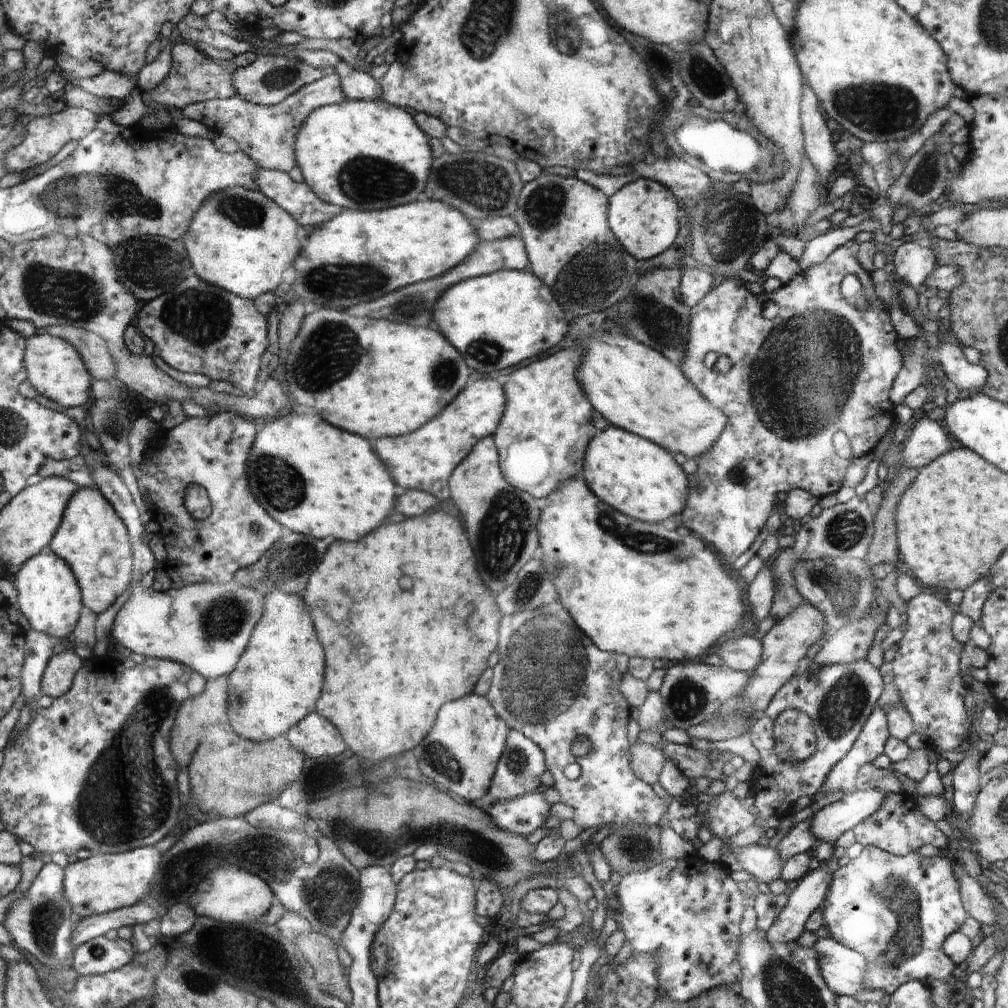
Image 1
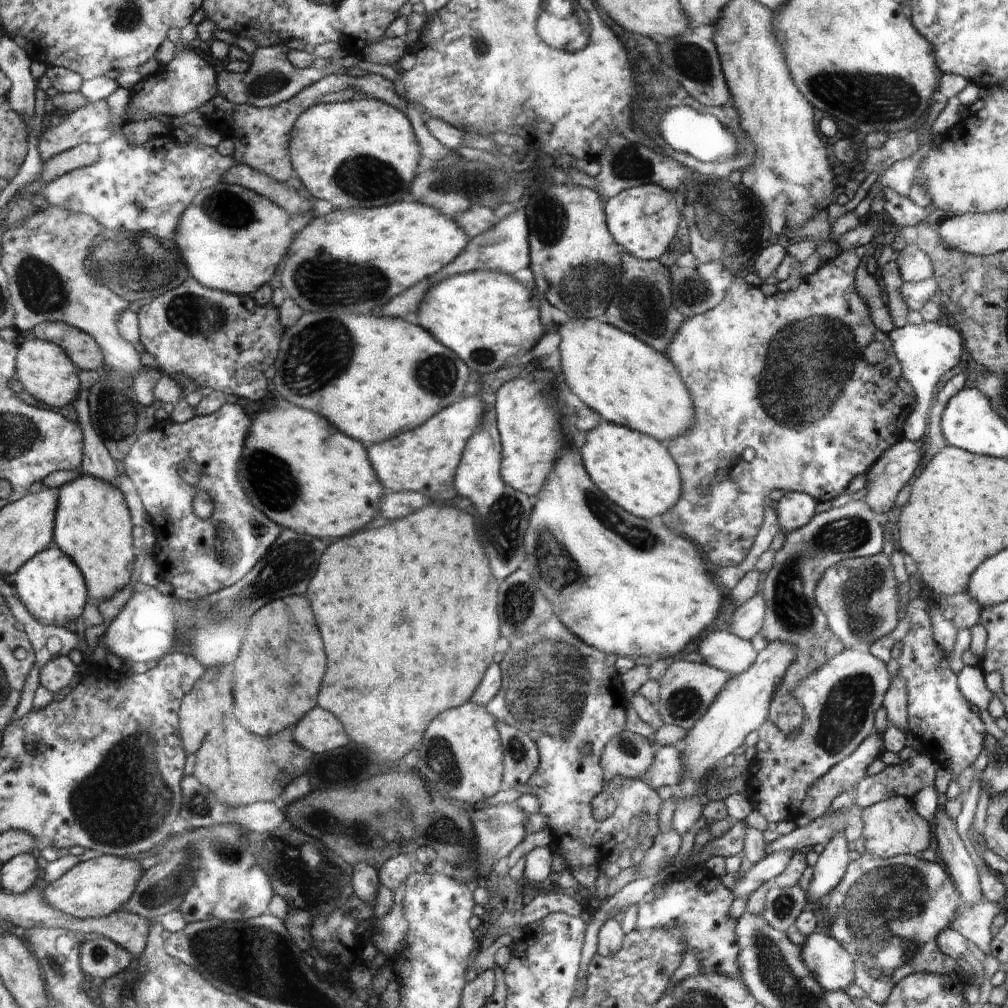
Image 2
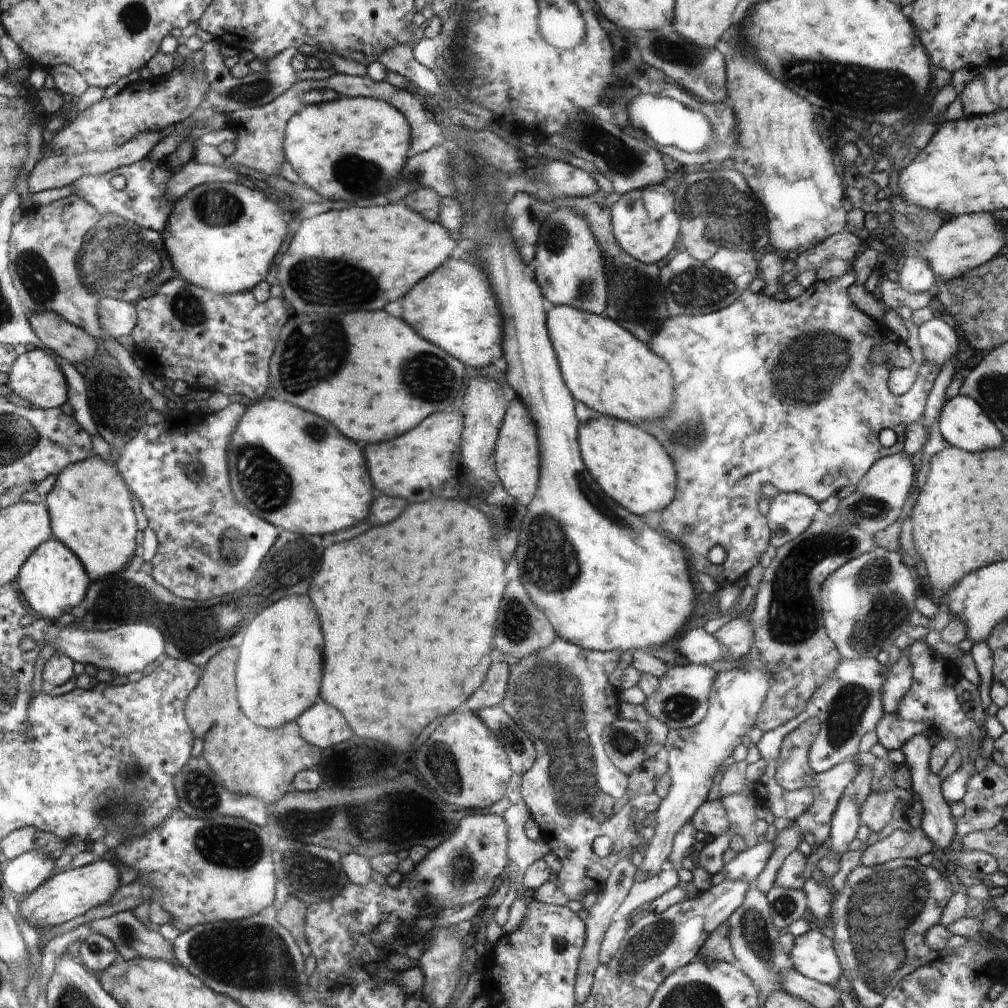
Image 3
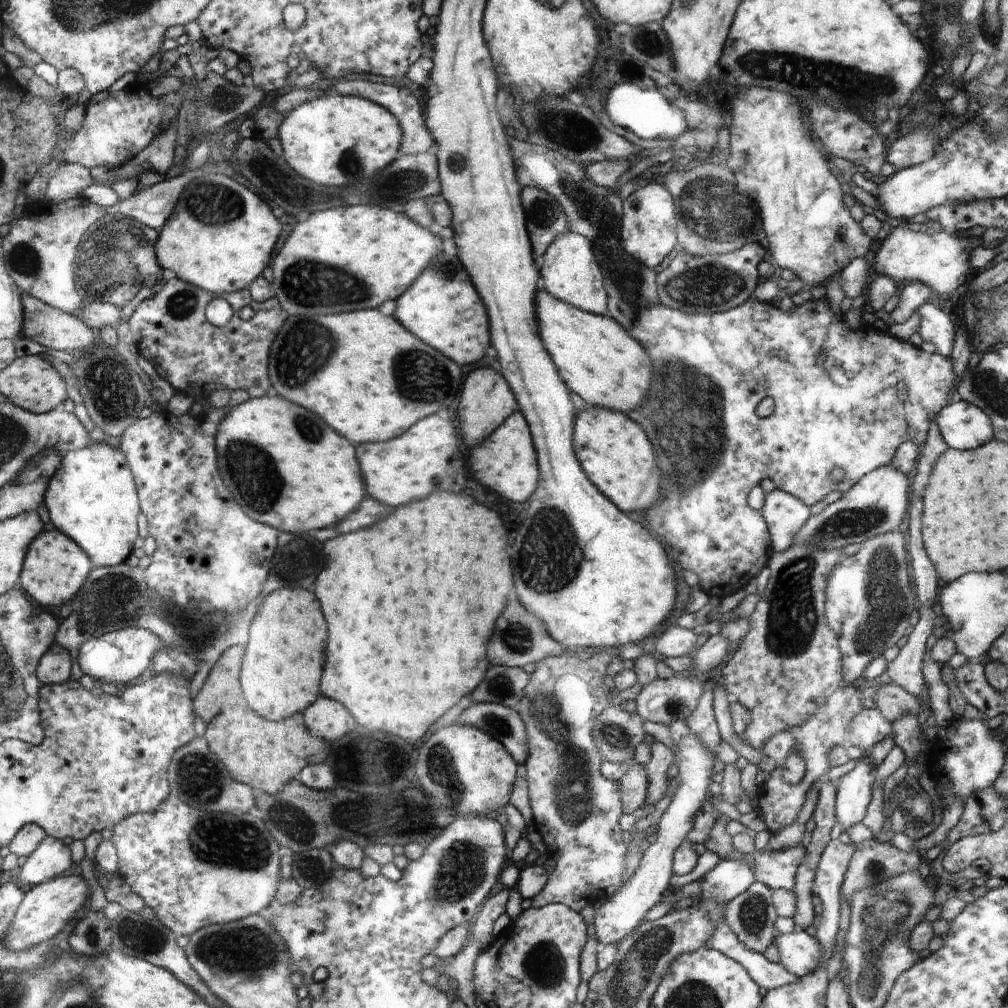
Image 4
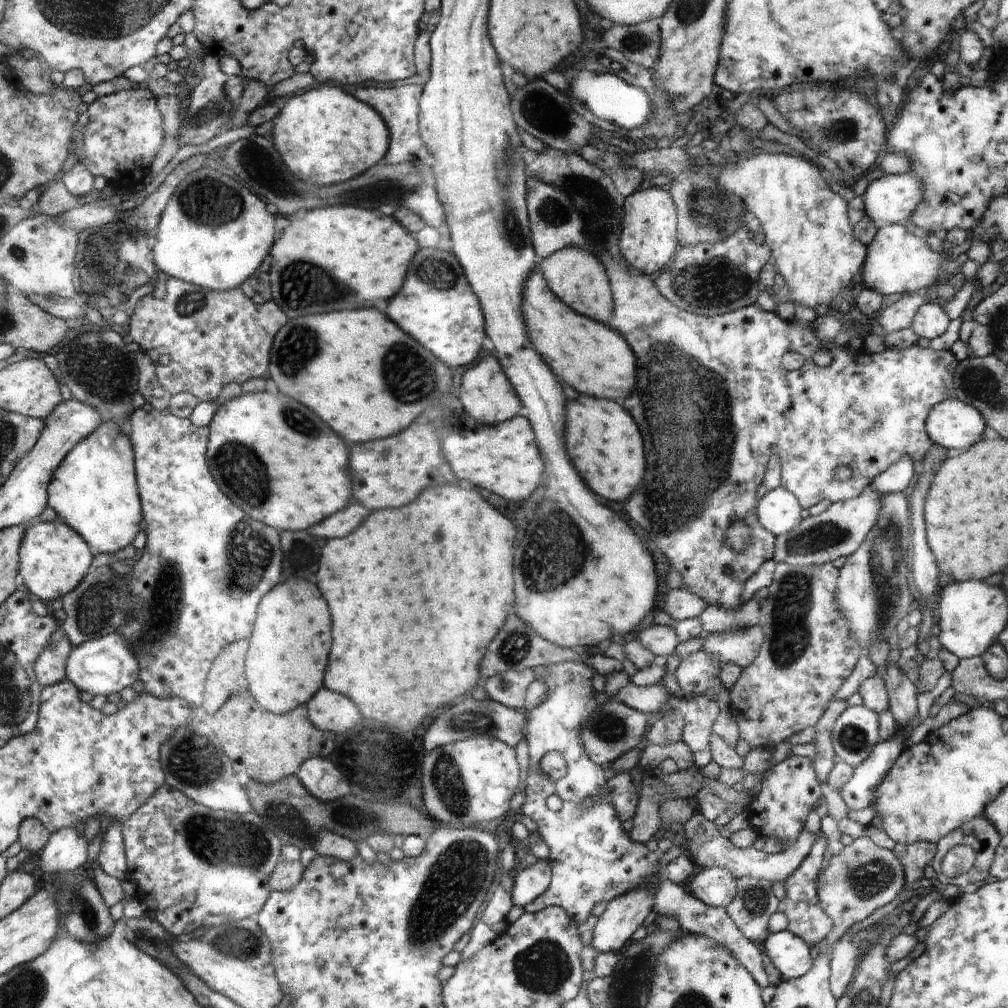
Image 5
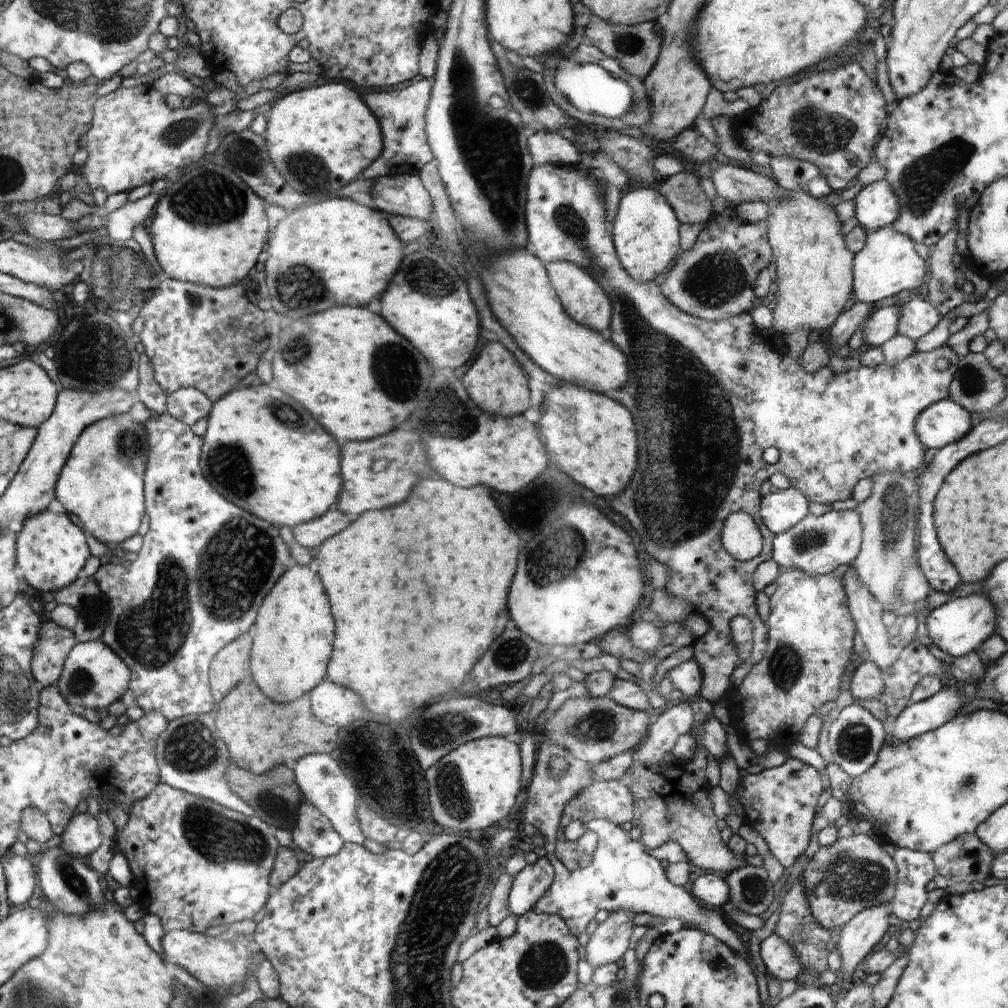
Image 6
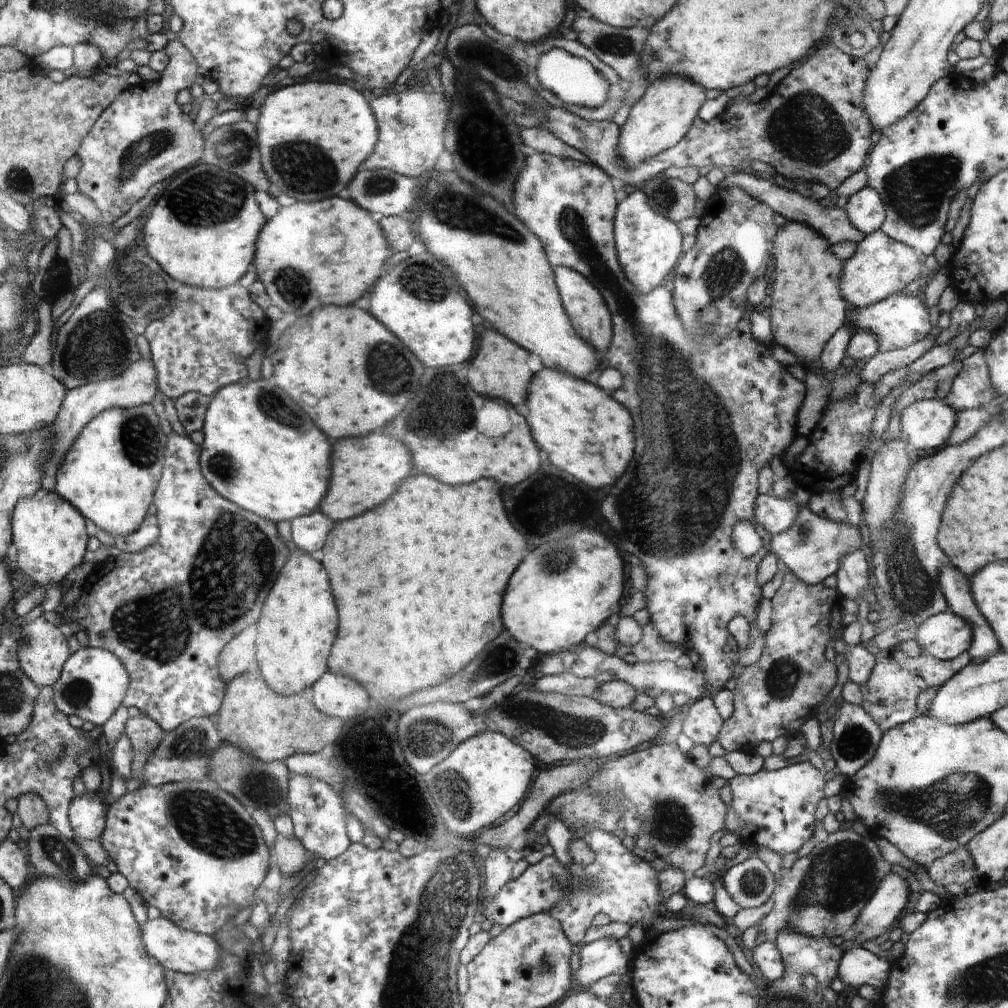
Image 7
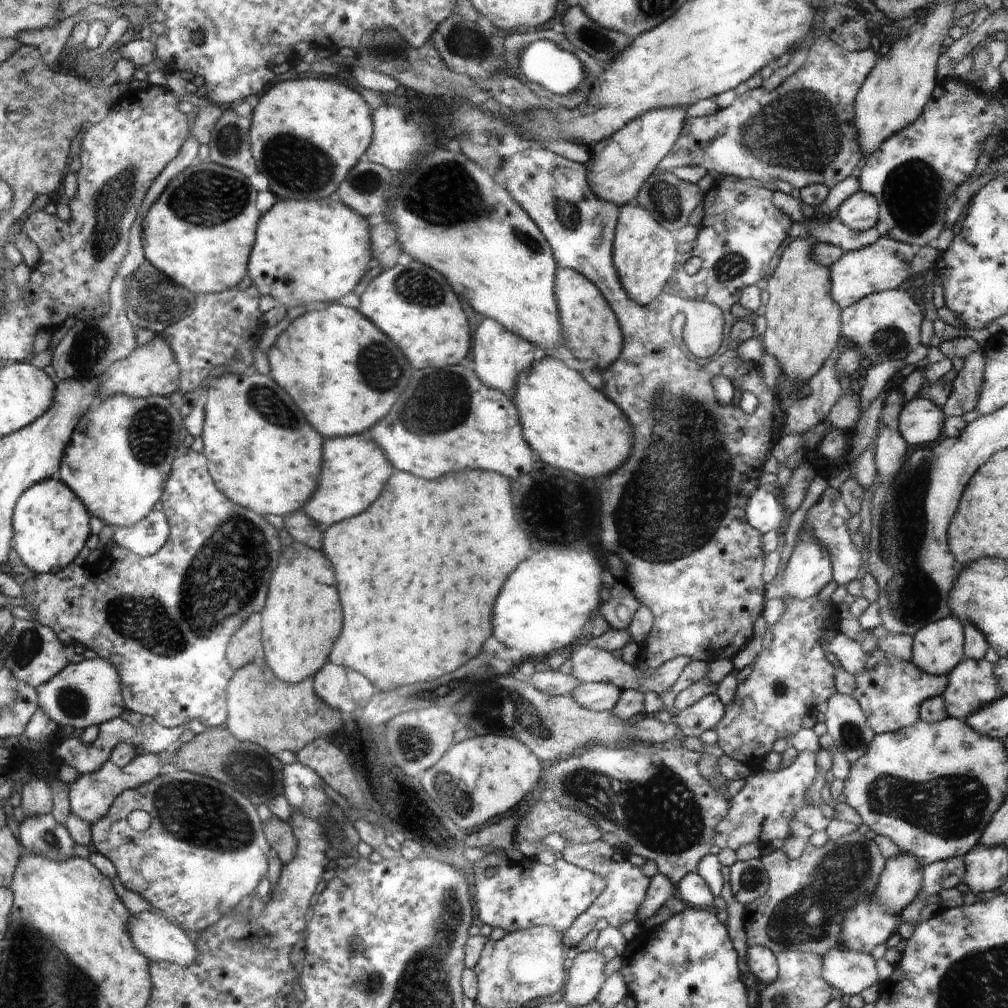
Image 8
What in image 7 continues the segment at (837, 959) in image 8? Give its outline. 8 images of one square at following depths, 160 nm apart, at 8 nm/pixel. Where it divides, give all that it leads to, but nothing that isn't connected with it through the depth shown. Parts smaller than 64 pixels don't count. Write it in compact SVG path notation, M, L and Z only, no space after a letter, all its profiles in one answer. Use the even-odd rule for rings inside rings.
M846 945L838 956L839 979L844 985L860 987L870 984L884 987L890 964L861 946Z

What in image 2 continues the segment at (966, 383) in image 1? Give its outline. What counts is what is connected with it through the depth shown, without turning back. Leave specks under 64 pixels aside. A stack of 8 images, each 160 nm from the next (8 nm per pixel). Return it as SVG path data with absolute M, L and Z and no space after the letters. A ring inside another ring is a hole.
M940 320L923 321L919 325L908 323L891 330L888 336L891 338L896 358L901 364L901 376L910 383L910 386L917 386L915 407L907 416L902 432L906 439L918 443L925 439L924 432L929 423L929 412L935 403L932 401L935 395L931 390L932 384L939 380L944 381L944 376L948 376L948 372L952 372L954 366L967 361L963 338L956 328L940 323Z

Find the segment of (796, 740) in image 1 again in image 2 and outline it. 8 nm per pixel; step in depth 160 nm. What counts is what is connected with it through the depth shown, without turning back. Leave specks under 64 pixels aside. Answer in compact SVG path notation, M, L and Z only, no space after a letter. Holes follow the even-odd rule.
M863 500L818 513L810 523L785 536L783 546L774 554L772 566L762 577L760 593L767 605L760 636L768 643L774 641L794 645L798 656L783 678L778 692L771 700L766 723L792 733L804 724L803 705L794 696L795 686L809 674L816 672L830 659L843 651L843 642L831 631L827 615L816 604L815 590L828 568L854 556L874 556L884 546L883 526Z

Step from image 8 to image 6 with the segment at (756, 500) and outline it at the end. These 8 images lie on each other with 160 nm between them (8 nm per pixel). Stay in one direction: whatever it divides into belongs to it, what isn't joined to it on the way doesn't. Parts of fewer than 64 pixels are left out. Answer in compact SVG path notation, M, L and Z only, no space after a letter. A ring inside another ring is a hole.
M794 487L773 489L761 500L760 518L766 529L775 535L786 532L808 514L807 497Z

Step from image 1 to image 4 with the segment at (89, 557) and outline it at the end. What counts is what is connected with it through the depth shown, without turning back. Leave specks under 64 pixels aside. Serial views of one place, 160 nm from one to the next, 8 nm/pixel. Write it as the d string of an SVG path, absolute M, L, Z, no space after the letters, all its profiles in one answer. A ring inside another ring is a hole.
M91 440L91 443L78 451L72 451L62 458L62 466L50 480L46 492L46 508L50 516L50 526L56 527L66 536L72 536L88 556L92 556L92 564L108 567L124 562L130 556L132 544L136 540L136 518L140 514L134 474L128 466L127 457L116 447L106 441Z

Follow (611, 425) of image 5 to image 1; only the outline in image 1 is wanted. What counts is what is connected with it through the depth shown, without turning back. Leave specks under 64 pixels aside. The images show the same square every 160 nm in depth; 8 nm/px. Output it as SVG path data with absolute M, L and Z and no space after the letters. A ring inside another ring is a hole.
M615 426L600 431L600 434L591 440L583 464L582 477L587 481L591 491L607 505L619 509L626 516L647 523L662 522L668 516L674 518L678 512L684 510L687 504L686 496L689 495L686 474L674 462L668 449L662 448L659 444L638 436L636 433Z

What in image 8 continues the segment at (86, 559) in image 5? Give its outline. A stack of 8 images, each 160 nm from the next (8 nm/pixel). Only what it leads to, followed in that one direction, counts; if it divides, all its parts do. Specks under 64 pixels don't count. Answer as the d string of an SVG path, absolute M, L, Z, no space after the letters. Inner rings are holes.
M52 477L28 487L15 510L15 549L35 574L66 568L90 536L90 516L79 496L59 478Z

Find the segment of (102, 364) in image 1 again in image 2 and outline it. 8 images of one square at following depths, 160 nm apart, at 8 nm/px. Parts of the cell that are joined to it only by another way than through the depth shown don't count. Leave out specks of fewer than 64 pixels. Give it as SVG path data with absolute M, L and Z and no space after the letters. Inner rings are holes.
M46 321L34 327L32 334L37 339L60 345L70 356L76 368L80 370L100 371L102 364L102 352L95 337L61 322Z

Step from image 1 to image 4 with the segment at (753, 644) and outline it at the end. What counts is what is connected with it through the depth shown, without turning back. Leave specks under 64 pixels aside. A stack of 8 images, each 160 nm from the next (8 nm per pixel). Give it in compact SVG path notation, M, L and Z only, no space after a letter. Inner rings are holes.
M670 626L656 638L654 648L663 656L690 656L696 650L698 630L685 629L681 626Z

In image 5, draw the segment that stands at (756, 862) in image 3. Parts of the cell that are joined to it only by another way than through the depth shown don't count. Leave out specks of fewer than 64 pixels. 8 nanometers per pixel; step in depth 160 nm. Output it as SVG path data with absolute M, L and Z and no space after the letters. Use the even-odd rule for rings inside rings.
M722 867L697 869L688 886L704 904L727 907L736 894L736 877Z

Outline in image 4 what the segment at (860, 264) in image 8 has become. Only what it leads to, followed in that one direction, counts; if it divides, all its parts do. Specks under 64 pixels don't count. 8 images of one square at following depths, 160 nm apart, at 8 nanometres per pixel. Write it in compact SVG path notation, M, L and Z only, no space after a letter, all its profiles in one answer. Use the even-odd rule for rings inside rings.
M895 223L891 233L875 254L871 266L872 274L886 275L899 286L902 286L906 279L908 282L924 283L938 295L954 294L957 288L967 285L967 272L970 270L969 254L972 250L968 248L970 239L958 239L941 229L931 231L930 234L918 234L911 231L906 223Z

